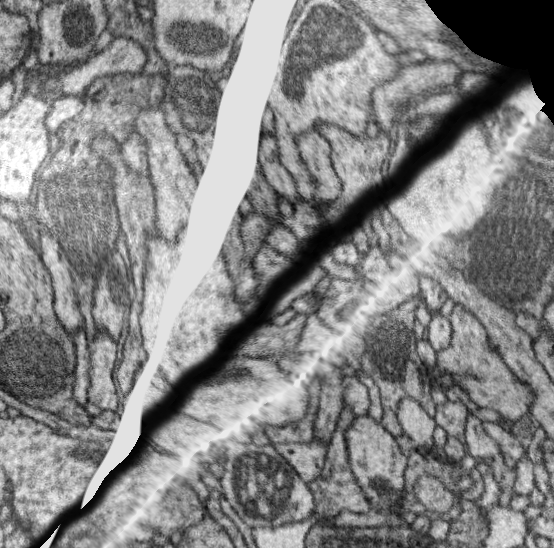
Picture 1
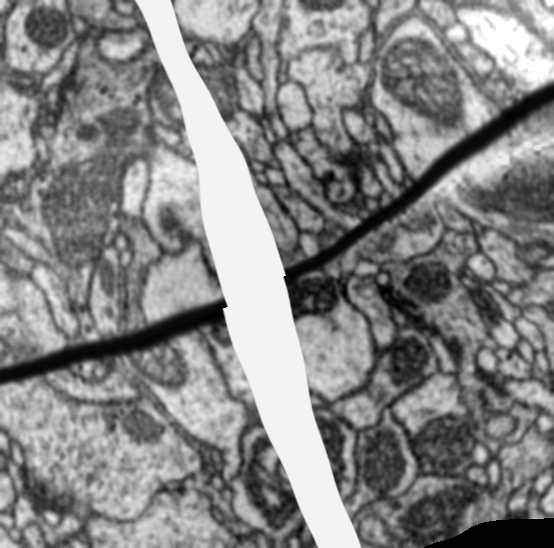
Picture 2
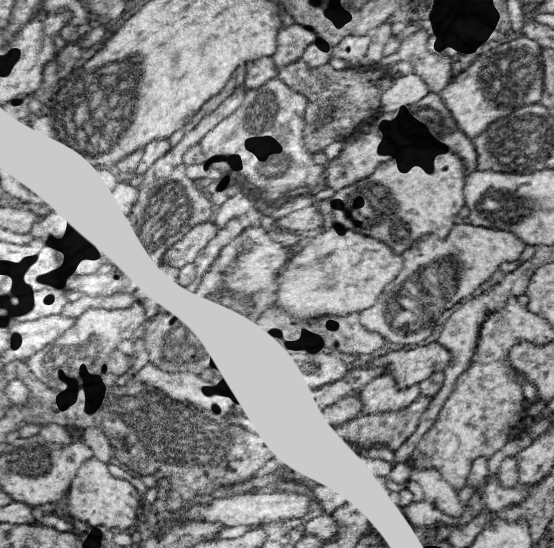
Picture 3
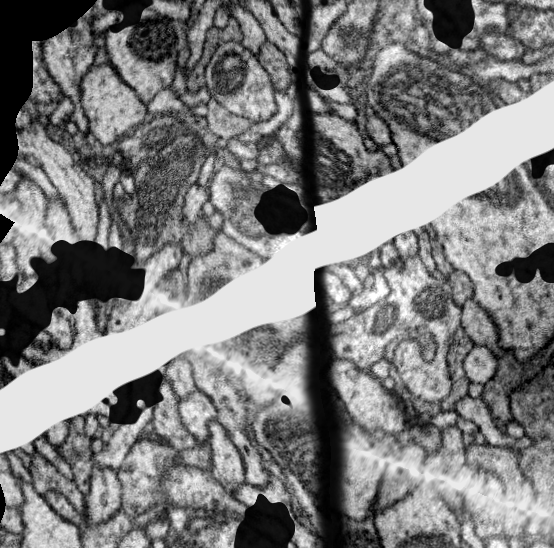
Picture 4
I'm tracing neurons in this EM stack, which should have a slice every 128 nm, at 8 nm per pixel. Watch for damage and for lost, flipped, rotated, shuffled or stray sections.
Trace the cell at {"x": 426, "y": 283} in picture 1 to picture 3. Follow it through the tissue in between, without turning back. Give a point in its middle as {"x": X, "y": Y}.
{"x": 256, "y": 73}

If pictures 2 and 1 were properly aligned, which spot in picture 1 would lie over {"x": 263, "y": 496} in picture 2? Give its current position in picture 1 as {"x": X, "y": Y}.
{"x": 248, "y": 494}

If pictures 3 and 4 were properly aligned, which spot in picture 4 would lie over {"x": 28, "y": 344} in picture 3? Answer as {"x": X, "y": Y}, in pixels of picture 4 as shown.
{"x": 253, "y": 47}

